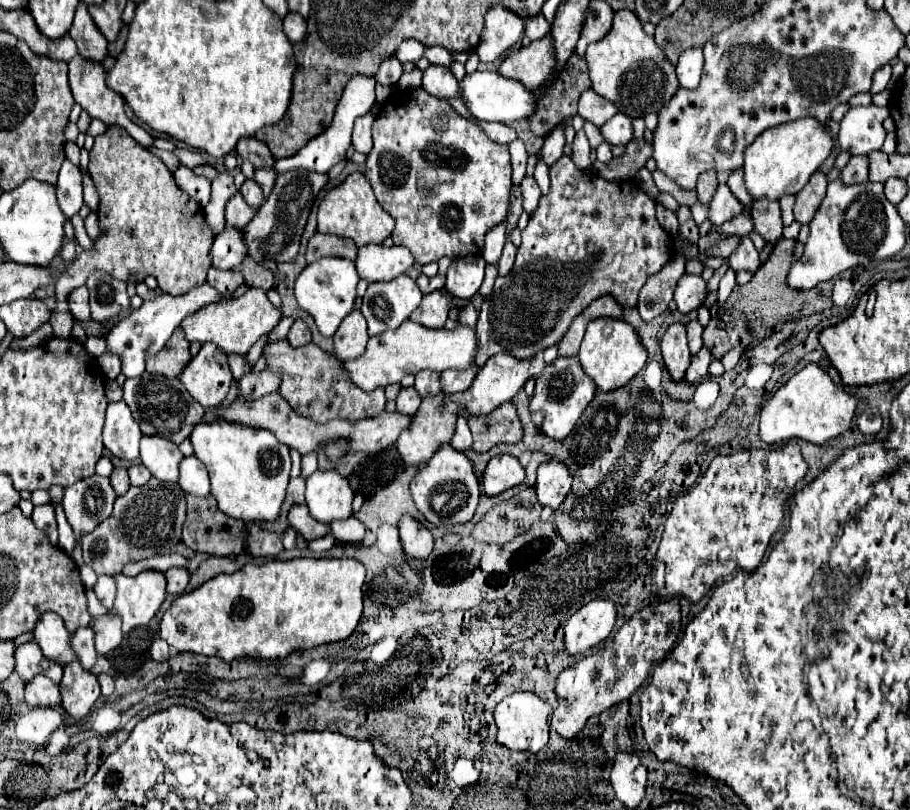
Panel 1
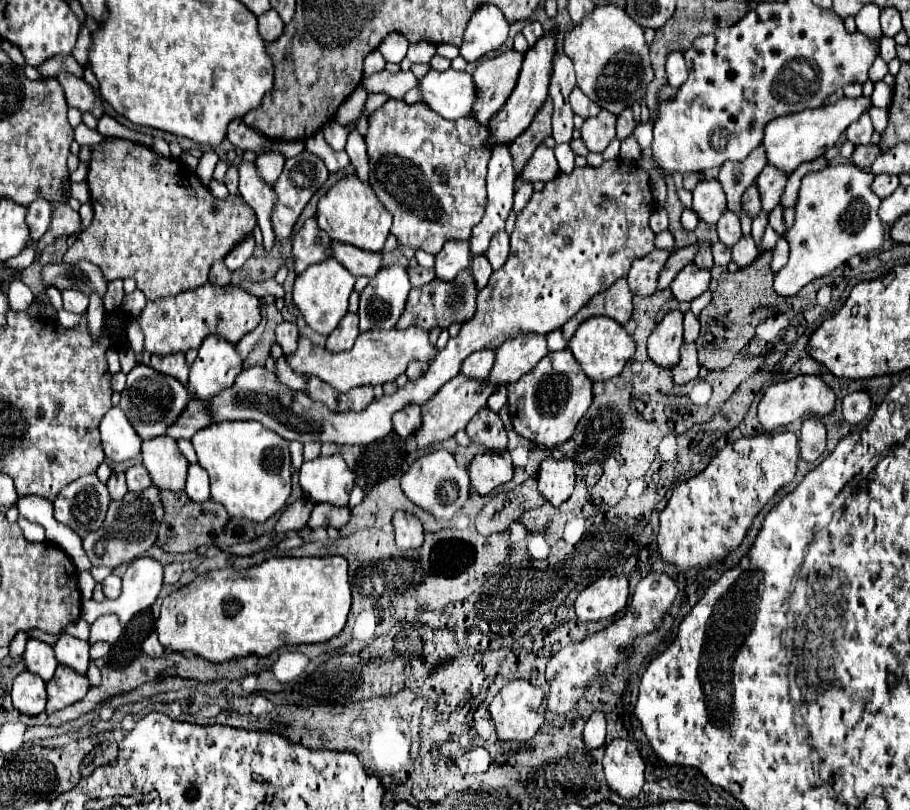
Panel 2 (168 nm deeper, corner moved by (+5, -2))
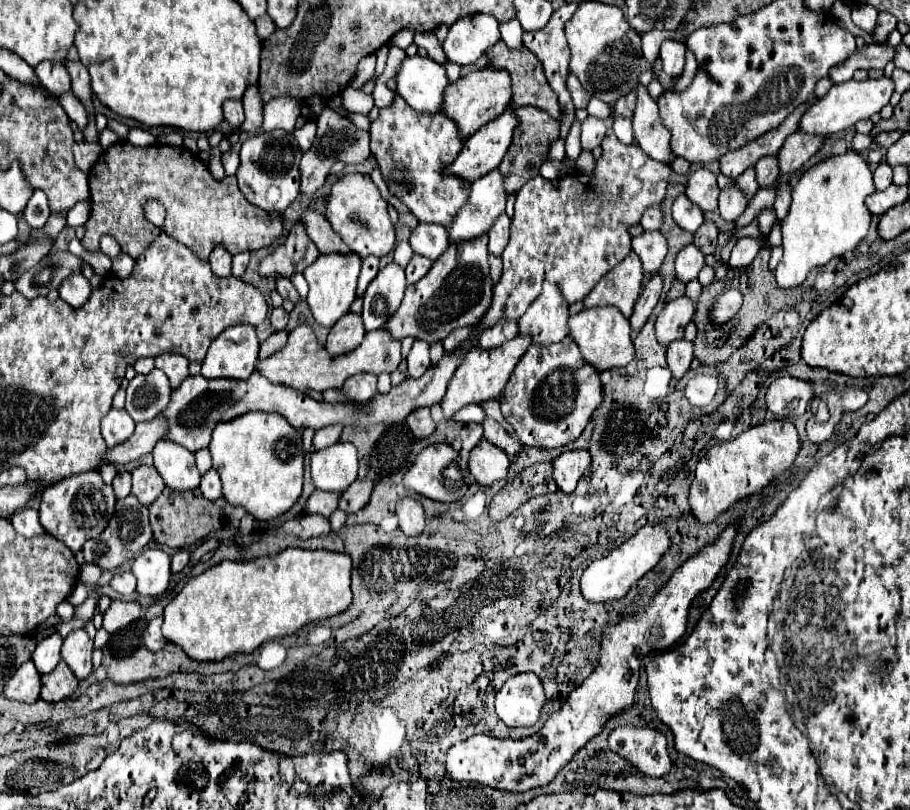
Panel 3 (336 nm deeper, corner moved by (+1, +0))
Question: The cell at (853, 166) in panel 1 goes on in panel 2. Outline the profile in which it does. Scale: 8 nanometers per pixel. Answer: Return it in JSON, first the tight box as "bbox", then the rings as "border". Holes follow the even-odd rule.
{"bbox":[852,142,880,168],"border":[[[870,142],[870,144],[858,144],[856,150],[854,150],[854,154],[852,154],[852,160],[854,160],[856,166],[866,168],[866,166],[870,166],[878,156],[880,156],[880,148]]]}

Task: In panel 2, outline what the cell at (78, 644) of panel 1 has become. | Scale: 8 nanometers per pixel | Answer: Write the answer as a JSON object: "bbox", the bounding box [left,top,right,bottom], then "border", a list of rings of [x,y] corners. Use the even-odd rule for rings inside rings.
{"bbox":[90,614,122,644],"border":[[[104,614],[100,616],[92,628],[90,628],[90,644],[94,642],[108,642],[108,644],[114,644],[122,634],[122,624],[118,620],[116,614]]]}

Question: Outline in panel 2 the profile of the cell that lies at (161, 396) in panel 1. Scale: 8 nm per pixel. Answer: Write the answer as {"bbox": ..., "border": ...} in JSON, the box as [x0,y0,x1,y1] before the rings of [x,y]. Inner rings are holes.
{"bbox":[120,364,190,440],"border":[[[142,364],[128,372],[128,384],[122,390],[120,408],[128,416],[130,424],[138,432],[138,436],[142,440],[150,440],[154,436],[166,434],[166,426],[170,426],[170,422],[174,418],[178,418],[178,414],[184,410],[188,400],[190,400],[190,396],[188,396],[186,386],[182,386],[176,378],[170,378],[170,376]]]}

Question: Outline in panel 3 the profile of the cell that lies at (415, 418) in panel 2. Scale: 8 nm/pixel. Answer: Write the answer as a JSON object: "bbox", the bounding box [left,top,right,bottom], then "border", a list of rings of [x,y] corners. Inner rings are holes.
{"bbox":[406,408,436,438],"border":[[[418,408],[410,412],[410,416],[406,418],[406,424],[410,432],[414,432],[414,436],[418,438],[428,438],[436,428],[436,422],[430,416],[430,408]]]}

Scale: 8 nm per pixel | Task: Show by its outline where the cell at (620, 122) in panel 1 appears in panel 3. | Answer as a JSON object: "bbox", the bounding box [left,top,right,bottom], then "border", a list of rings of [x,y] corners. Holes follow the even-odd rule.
{"bbox":[582,114,614,150],"border":[[[610,114],[606,120],[588,116],[582,122],[582,148],[584,150],[594,150],[596,146],[600,146],[600,142],[604,140],[608,128],[612,128],[614,124],[614,114]]]}

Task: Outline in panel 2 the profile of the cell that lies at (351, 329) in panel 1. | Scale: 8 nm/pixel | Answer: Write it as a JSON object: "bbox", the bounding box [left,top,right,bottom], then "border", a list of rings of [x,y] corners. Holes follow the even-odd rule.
{"bbox":[326,314,358,352],"border":[[[346,314],[338,328],[332,330],[332,334],[326,340],[326,348],[330,352],[344,352],[354,346],[354,340],[358,336],[358,314]]]}

